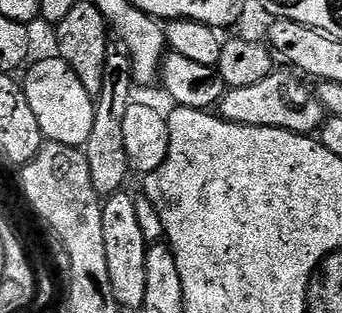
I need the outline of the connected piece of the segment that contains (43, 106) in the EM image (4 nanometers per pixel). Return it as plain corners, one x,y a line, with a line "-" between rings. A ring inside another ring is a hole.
51,54
48,60
39,60
32,68
31,66
32,64
26,69
26,72
28,71
27,81
24,79
21,87
29,102
29,110
33,110
33,114
37,118
37,126
41,126
44,137
50,143
83,148
93,131
96,101
87,93
85,86
81,86
81,78
77,78
77,74
73,74
70,66
60,60
58,55

